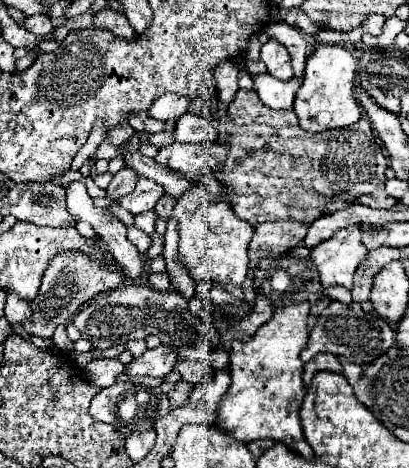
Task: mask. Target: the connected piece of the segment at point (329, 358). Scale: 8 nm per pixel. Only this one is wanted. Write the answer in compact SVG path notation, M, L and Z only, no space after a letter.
M322 353L318 357L314 357L310 363L306 363L306 367L312 367L314 373L316 371L334 371L334 373L342 373L342 365L338 361L336 355L330 355L330 353Z

